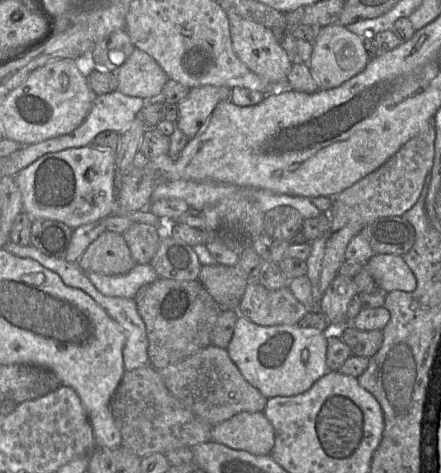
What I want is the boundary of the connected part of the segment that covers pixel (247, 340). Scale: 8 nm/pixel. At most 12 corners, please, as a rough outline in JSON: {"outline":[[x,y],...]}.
{"outline":[[239,314],[226,350],[266,398],[331,371],[327,337]]}

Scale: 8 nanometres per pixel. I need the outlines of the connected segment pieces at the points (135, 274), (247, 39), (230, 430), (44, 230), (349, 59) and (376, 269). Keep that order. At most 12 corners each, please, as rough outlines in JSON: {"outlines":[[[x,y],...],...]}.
{"outlines":[[[149,264],[128,273],[86,273],[105,296],[135,298],[138,290],[159,278]],[[228,14],[233,49],[254,73],[286,85],[292,62],[273,31]],[[263,412],[213,426],[210,441],[270,455],[275,431]],[[34,219],[30,245],[65,260],[73,230],[55,220]],[[321,27],[308,65],[321,89],[339,87],[370,61],[362,37]],[[374,254],[367,268],[378,288],[412,292],[415,275],[401,255]]]}

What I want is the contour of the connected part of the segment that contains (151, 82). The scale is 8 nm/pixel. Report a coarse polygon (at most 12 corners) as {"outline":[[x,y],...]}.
{"outline":[[135,48],[117,70],[121,93],[161,98],[167,75]]}

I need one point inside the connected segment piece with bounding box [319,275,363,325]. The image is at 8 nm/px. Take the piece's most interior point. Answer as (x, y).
(334, 303)

